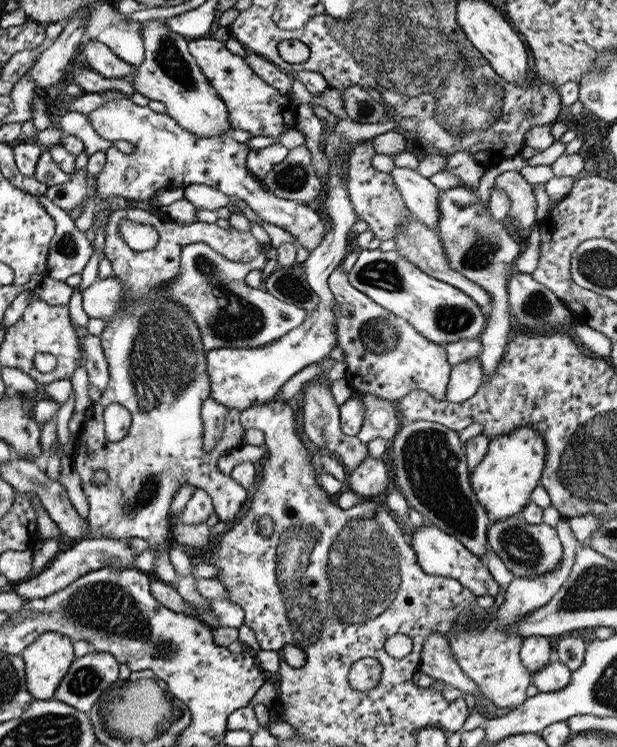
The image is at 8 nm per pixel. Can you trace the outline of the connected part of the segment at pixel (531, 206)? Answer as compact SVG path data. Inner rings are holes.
M505 171L493 182L493 190L503 190L509 198L509 211L505 216L507 222L514 222L525 233L534 227L536 202L531 184L518 171Z

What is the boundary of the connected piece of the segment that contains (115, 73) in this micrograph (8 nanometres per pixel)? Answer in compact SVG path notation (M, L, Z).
M84 40L81 54L85 56L87 66L96 74L107 79L124 78L135 73L133 65L115 56L105 44L95 40Z

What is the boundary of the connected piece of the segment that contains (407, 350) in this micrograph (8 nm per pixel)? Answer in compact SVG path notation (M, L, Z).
M341 264L337 265L333 272L327 277L327 286L332 292L335 308L335 346L343 351L343 360L346 364L346 374L344 378L348 386L353 391L373 393L379 399L388 401L398 401L405 394L412 390L425 390L431 394L435 400L445 400L445 388L448 382L451 368L447 364L445 352L442 345L423 338L410 324L407 324L403 318L391 314L389 310L381 308L371 298L355 290L347 282L346 272L341 269Z

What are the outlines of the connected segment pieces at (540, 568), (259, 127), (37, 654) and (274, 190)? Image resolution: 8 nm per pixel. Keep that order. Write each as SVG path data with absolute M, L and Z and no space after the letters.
M520 513L505 520L491 522L485 531L488 549L491 550L513 577L545 575L558 568L562 560L562 546L556 530L547 524L529 524Z
M211 35L199 37L188 40L187 50L209 85L227 107L227 119L231 128L245 130L249 132L249 137L269 136L277 140L279 134L295 126L295 102L289 96L281 96L275 88L265 84L252 72L245 60L229 52L221 41L217 41Z
M43 632L20 652L25 666L25 688L31 699L54 699L55 688L74 660L71 644L59 632Z
M306 145L288 150L281 162L274 164L260 183L277 198L307 204L323 191Z

